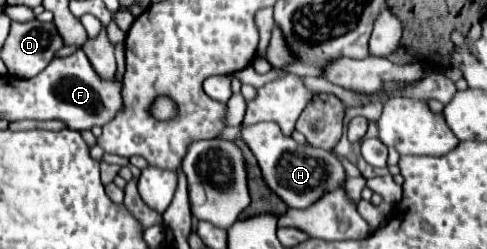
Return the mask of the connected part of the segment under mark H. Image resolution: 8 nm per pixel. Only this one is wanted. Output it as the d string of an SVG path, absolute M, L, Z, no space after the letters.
M275 122L243 124L241 138L255 154L263 172L263 180L267 180L267 186L271 186L271 190L279 194L279 198L283 198L283 202L287 202L287 206L291 208L311 206L325 192L337 188L345 180L343 166L331 152L313 146L299 146L293 138L283 136Z

